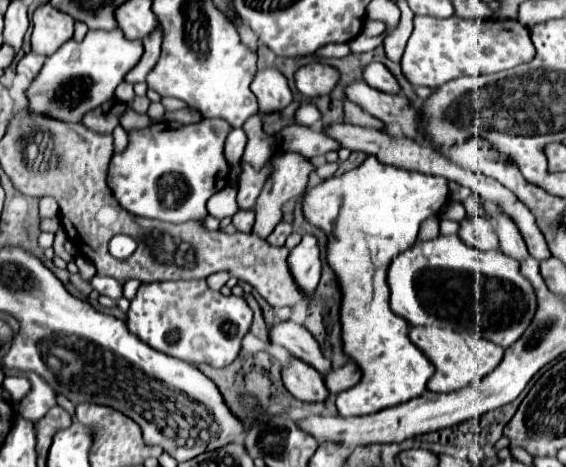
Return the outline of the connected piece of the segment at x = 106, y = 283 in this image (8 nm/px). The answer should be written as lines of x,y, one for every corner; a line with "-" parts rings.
93,276
91,278
91,286
95,290
99,290
99,294
111,296
113,300
119,300
123,296
123,284
115,278
101,278
101,276

